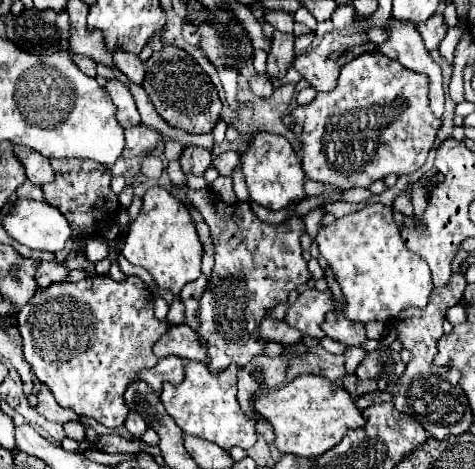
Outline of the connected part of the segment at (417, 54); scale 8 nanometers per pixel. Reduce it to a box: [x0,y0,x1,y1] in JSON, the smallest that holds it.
[380,18,444,116]

